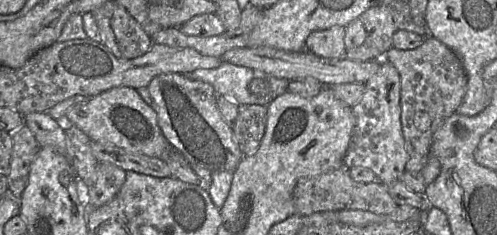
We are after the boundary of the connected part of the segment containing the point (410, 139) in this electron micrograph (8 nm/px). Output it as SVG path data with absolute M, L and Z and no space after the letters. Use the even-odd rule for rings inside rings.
M426 36L423 44L413 50L391 48L381 60L392 64L400 75L401 124L408 153L405 171L421 172L430 157L433 134L463 101L467 74L459 56L432 36Z

